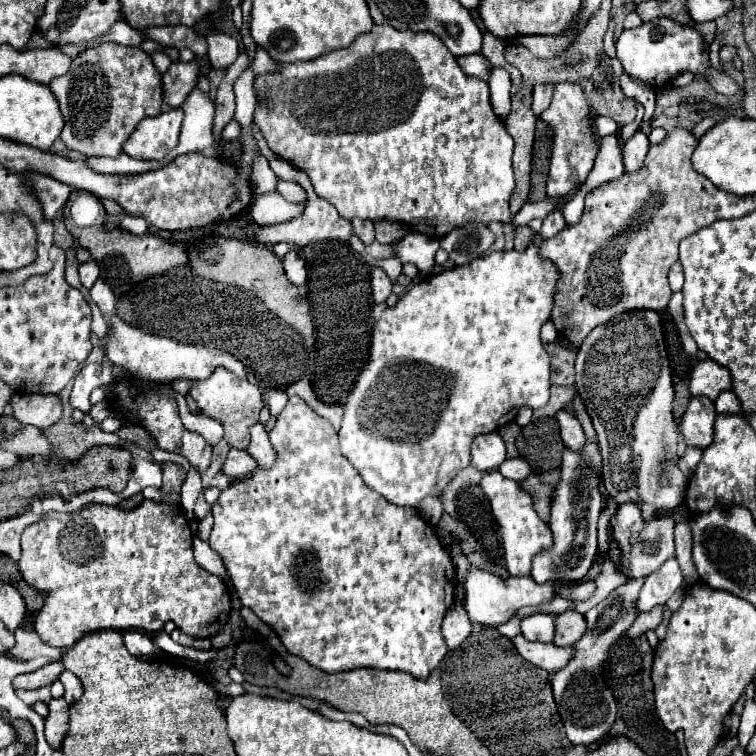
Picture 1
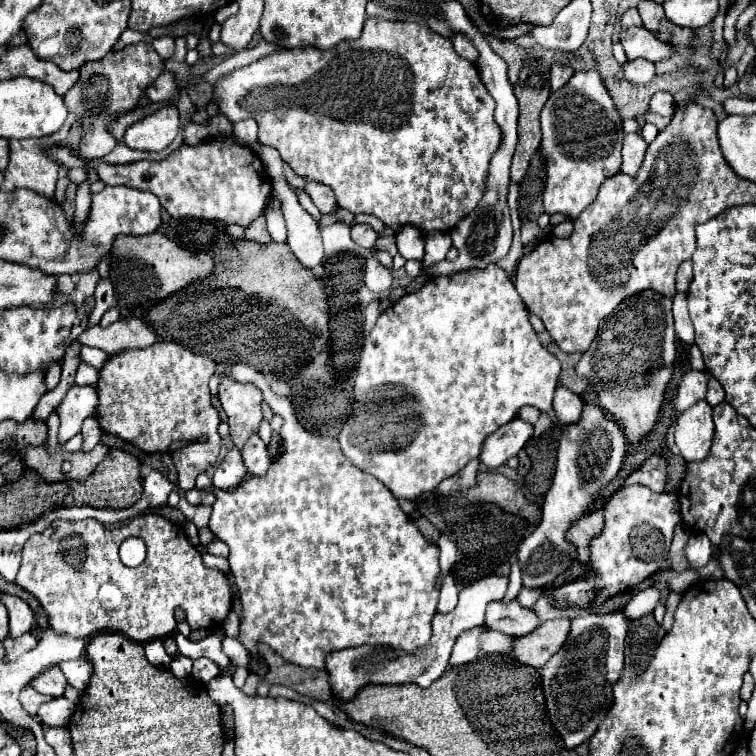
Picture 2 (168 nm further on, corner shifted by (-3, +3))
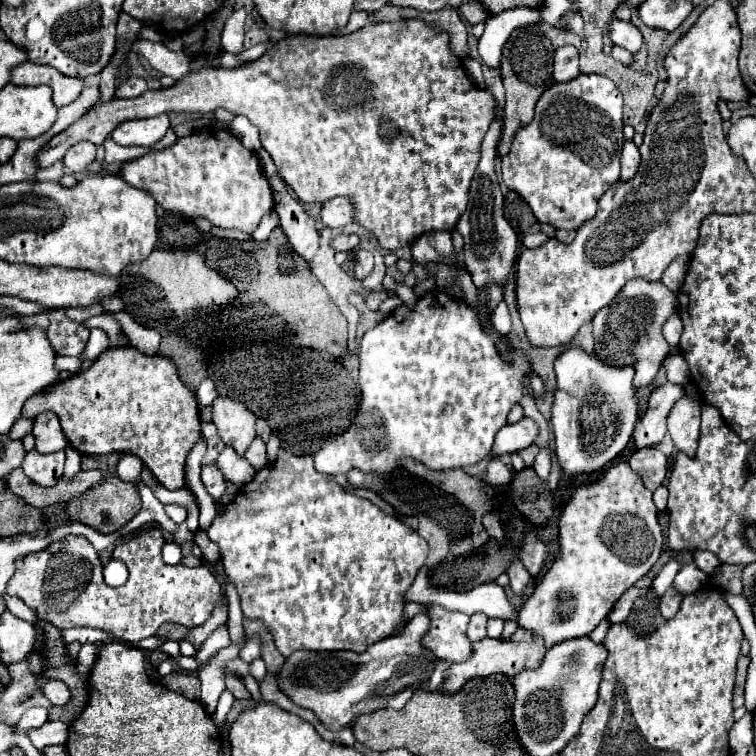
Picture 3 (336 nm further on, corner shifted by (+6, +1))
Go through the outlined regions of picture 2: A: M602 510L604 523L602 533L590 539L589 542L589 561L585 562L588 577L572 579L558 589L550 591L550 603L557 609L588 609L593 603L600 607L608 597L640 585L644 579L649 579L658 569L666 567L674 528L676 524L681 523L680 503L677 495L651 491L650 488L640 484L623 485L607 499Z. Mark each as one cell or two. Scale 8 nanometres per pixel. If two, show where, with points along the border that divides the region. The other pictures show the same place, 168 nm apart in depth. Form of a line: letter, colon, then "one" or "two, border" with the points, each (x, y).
A: one

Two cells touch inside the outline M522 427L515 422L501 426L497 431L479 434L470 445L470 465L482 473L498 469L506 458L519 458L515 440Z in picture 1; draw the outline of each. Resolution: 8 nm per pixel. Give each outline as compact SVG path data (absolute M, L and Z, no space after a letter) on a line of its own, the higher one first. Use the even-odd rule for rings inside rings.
M515 420L507 425L501 426L501 428L498 428L497 432L505 442L506 458L521 457L519 452L517 452L517 447L515 446L515 440L519 433L521 433L521 430L522 427L519 426Z
M497 431L479 434L470 445L470 465L482 473L498 469L506 459L505 442Z

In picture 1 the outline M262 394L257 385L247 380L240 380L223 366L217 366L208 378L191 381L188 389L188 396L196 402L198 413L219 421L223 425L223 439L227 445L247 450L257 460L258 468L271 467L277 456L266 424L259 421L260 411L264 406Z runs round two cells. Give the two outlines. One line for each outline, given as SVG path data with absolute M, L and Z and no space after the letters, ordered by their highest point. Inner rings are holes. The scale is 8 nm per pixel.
M217 366L208 378L191 381L188 389L188 396L196 402L198 413L219 421L223 425L223 439L227 445L241 450L249 447L250 427L259 421L260 411L264 406L262 394L257 385L240 380L223 366Z
M257 421L250 427L250 443L247 452L258 462L258 468L271 467L276 460L277 452L271 444L266 424Z

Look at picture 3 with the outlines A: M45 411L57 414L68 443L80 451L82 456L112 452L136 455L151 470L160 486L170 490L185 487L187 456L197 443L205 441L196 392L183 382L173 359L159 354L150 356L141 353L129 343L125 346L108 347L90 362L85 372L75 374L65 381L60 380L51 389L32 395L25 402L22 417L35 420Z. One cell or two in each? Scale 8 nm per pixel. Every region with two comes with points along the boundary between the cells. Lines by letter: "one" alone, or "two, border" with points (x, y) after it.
A: one

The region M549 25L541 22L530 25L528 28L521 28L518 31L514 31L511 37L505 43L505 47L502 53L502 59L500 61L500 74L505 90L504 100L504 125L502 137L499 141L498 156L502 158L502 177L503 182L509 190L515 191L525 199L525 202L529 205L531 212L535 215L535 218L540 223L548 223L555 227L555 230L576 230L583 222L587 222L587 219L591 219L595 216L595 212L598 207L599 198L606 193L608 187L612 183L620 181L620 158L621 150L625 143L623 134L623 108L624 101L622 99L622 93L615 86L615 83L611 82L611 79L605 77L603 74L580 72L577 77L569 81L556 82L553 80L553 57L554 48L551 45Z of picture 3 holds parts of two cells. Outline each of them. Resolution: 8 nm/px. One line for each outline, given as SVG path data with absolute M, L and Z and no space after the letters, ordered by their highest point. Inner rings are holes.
M541 20L528 28L514 31L505 43L500 61L500 74L505 90L504 125L498 146L500 158L507 156L516 132L533 120L535 106L541 94L556 83L553 80L554 48L549 39L549 25Z
M580 72L569 81L556 82L548 87L537 101L533 120L516 132L507 156L502 157L503 182L509 190L525 199L540 223L548 223L555 230L576 230L595 216L599 198L612 183L620 181L623 134L622 93L603 74Z

